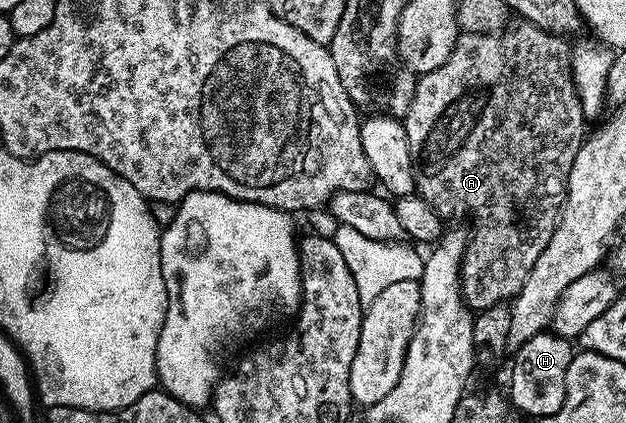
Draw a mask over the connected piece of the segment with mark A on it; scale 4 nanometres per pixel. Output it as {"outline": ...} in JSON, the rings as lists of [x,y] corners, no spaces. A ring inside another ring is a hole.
{"outline":[[[518,22],[515,28],[507,26],[501,32],[493,34],[463,35],[444,66],[431,72],[423,72],[417,77],[418,85],[414,91],[412,106],[408,106],[404,117],[408,146],[414,159],[414,187],[417,195],[423,196],[443,218],[449,218],[453,212],[470,212],[474,232],[472,228],[462,259],[462,294],[466,298],[474,296],[475,309],[481,310],[499,303],[500,298],[517,296],[524,286],[524,278],[528,278],[532,266],[536,266],[536,258],[544,254],[544,246],[548,246],[558,225],[562,205],[566,202],[566,187],[572,162],[576,162],[576,154],[582,149],[583,139],[588,132],[588,121],[581,112],[581,99],[573,82],[571,49],[572,44],[567,37],[558,36],[555,32],[545,32],[535,24]]]}

